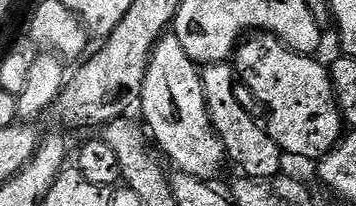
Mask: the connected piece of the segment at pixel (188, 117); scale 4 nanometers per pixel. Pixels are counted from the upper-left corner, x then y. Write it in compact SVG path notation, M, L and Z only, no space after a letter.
M166 32L153 51L139 102L144 124L160 152L173 157L174 163L182 165L189 175L217 173L221 169L221 160L224 162L227 157L225 144L213 130L213 118L200 71L198 62L190 57L176 32Z

